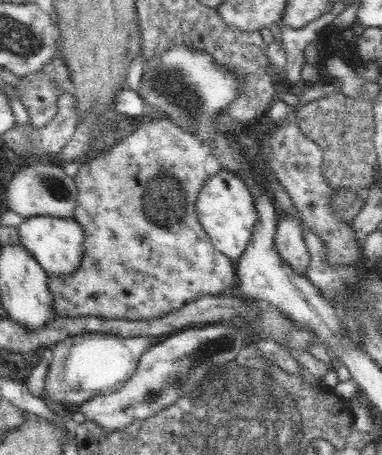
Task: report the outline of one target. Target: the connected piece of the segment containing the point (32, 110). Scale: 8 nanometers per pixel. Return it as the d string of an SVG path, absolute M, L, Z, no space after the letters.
M58 50L56 54L53 54L51 61L48 61L40 72L23 76L20 93L22 97L21 103L26 107L29 120L36 129L45 128L56 116L58 98L62 94L66 94L66 92L74 95L74 85L70 81L70 69L66 65L62 50Z

